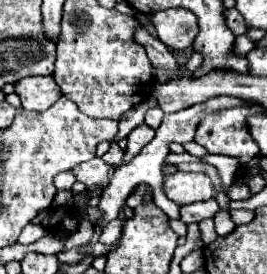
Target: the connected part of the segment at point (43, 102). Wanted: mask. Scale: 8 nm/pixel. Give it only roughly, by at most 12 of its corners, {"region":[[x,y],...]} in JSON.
{"region":[[52,76],[16,82],[24,110],[48,110],[62,96]]}

